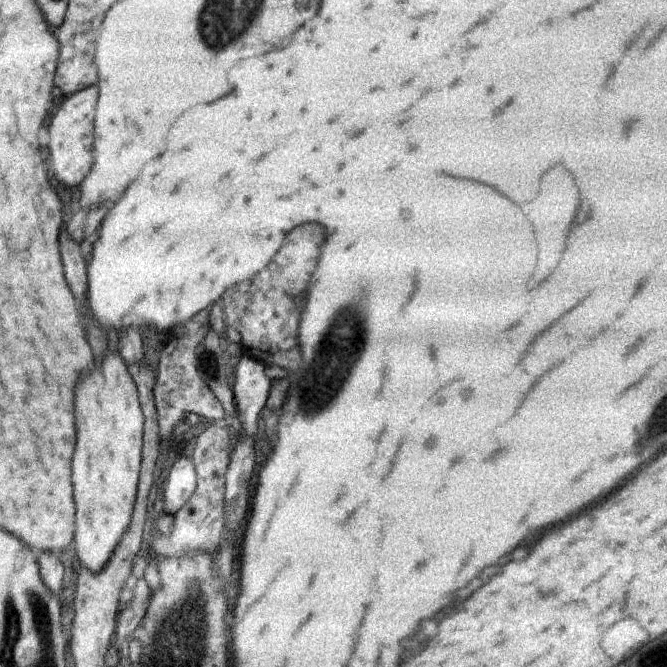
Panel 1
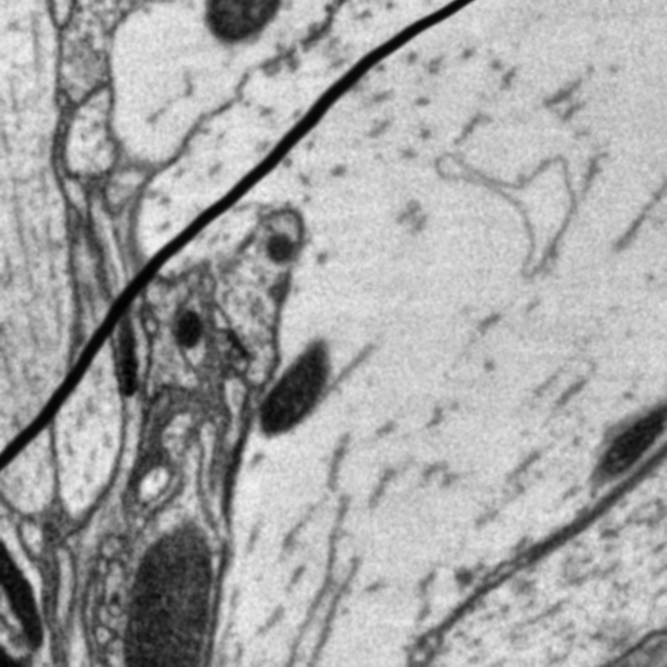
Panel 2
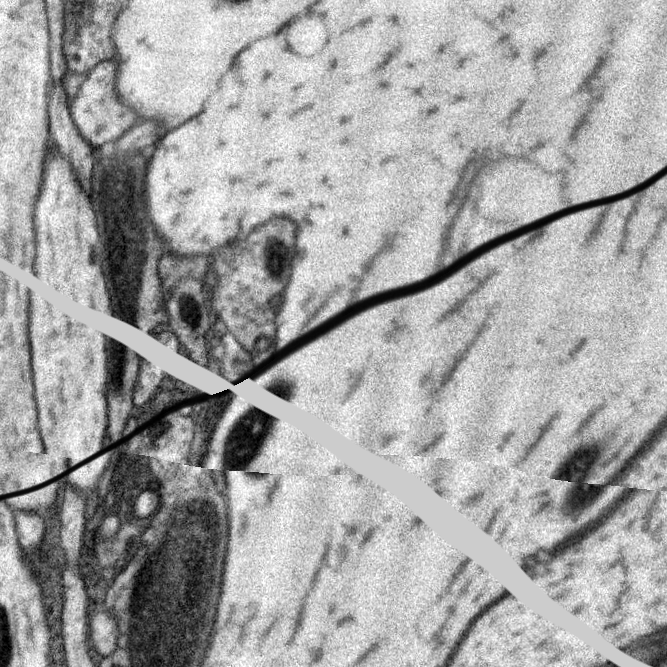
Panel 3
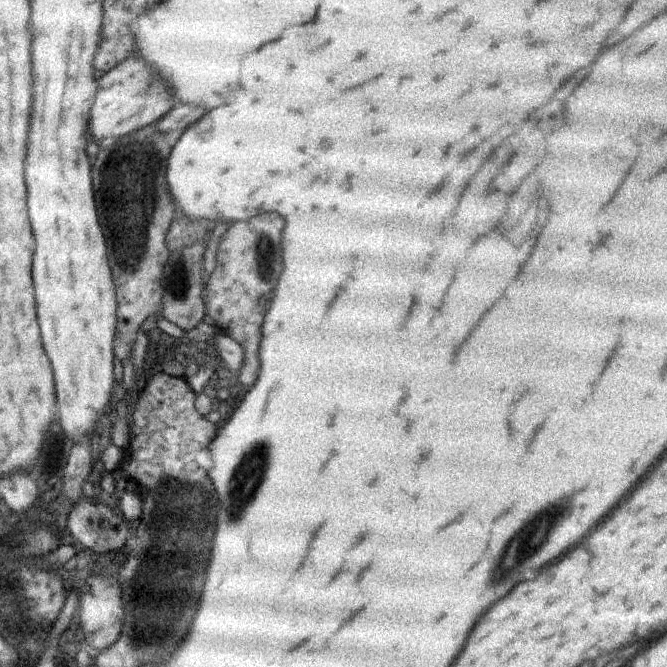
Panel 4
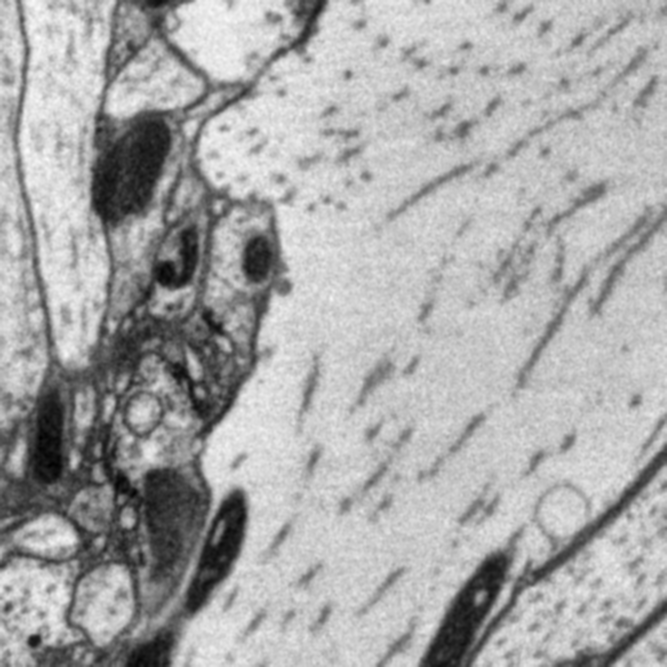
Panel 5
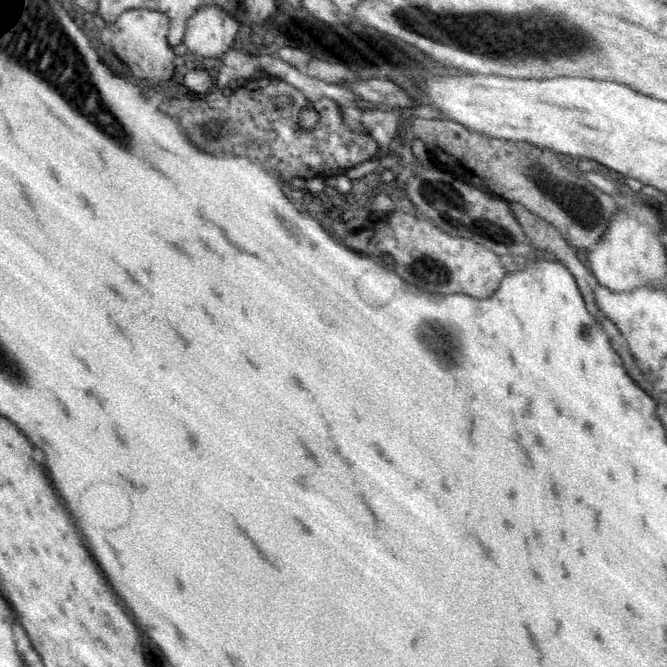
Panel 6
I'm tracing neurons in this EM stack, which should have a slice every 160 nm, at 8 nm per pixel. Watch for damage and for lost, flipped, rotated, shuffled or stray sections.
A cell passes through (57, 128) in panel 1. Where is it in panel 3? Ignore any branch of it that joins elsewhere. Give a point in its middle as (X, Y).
(100, 115)

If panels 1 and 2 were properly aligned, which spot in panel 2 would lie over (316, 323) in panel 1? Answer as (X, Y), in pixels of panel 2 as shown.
(309, 315)

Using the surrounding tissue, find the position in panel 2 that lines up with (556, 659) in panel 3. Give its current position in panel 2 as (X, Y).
(549, 653)

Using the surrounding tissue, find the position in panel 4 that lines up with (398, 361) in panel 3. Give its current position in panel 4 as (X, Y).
(410, 385)

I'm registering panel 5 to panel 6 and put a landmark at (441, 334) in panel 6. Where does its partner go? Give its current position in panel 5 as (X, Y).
(307, 229)

